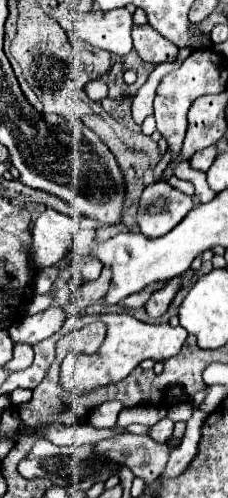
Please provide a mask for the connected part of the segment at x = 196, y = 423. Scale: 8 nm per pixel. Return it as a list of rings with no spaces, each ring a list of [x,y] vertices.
[[[194,407],[192,417],[186,421],[184,441],[172,449],[170,459],[166,463],[166,469],[160,477],[178,477],[178,473],[184,473],[184,469],[188,469],[188,465],[196,457],[198,443],[200,443],[200,429],[202,429],[206,417],[208,417],[208,413],[202,413],[202,409]]]

